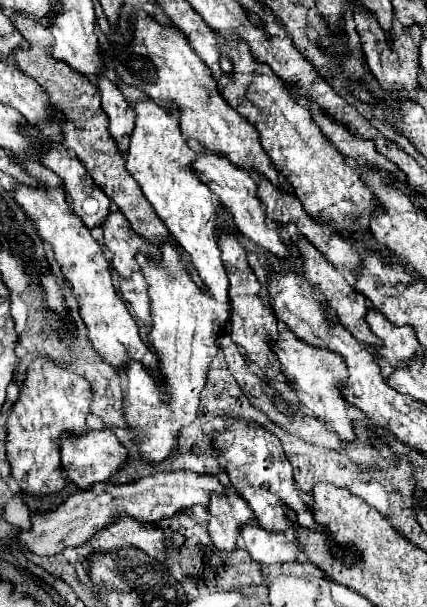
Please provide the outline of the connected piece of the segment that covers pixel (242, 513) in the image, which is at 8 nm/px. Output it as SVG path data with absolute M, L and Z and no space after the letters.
M229 486L227 488L229 494L211 494L209 498L209 506L207 506L207 512L209 512L209 524L207 524L207 530L209 530L209 536L213 540L213 546L217 550L233 550L237 546L237 538L239 538L239 532L237 528L241 524L251 524L253 522L253 512L249 508L249 504L245 502L245 498L241 494L235 494L235 488Z

